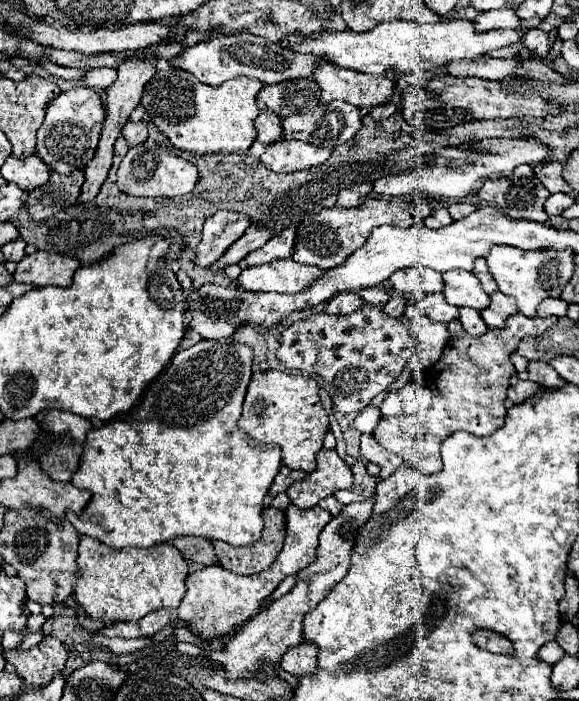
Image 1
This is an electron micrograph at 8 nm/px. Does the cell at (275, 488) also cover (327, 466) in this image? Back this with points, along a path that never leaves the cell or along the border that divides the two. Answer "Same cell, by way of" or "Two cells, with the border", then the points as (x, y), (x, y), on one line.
Two cells, with the border (286, 492), (290, 485), (293, 485), (294, 483), (301, 481), (302, 479), (304, 479), (304, 477), (307, 477), (307, 474)

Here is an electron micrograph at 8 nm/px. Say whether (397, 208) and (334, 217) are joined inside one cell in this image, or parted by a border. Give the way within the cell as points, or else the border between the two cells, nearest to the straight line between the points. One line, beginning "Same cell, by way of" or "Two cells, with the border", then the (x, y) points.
Same cell, by way of (365, 223)

